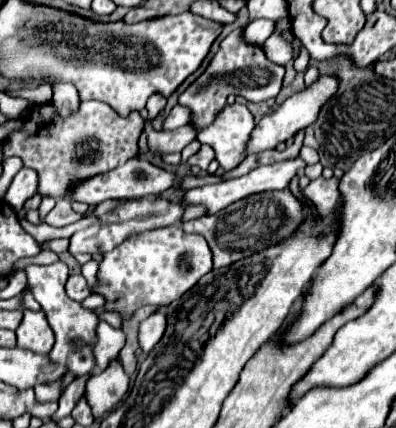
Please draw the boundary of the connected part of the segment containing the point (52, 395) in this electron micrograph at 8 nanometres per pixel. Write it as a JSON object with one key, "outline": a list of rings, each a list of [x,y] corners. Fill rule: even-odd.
{"outline":[[[62,377],[54,383],[38,383],[34,385],[36,391],[36,401],[38,403],[46,403],[46,401],[58,401],[62,395]]]}

